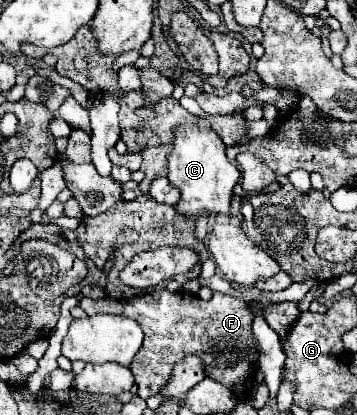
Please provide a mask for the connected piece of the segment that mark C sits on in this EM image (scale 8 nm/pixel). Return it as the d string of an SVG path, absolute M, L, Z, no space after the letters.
M206 114L196 116L196 122L184 122L174 128L172 150L168 154L168 180L182 192L178 212L194 218L200 210L208 210L210 214L228 214L232 188L238 178L240 170L226 158L226 144L220 140Z

